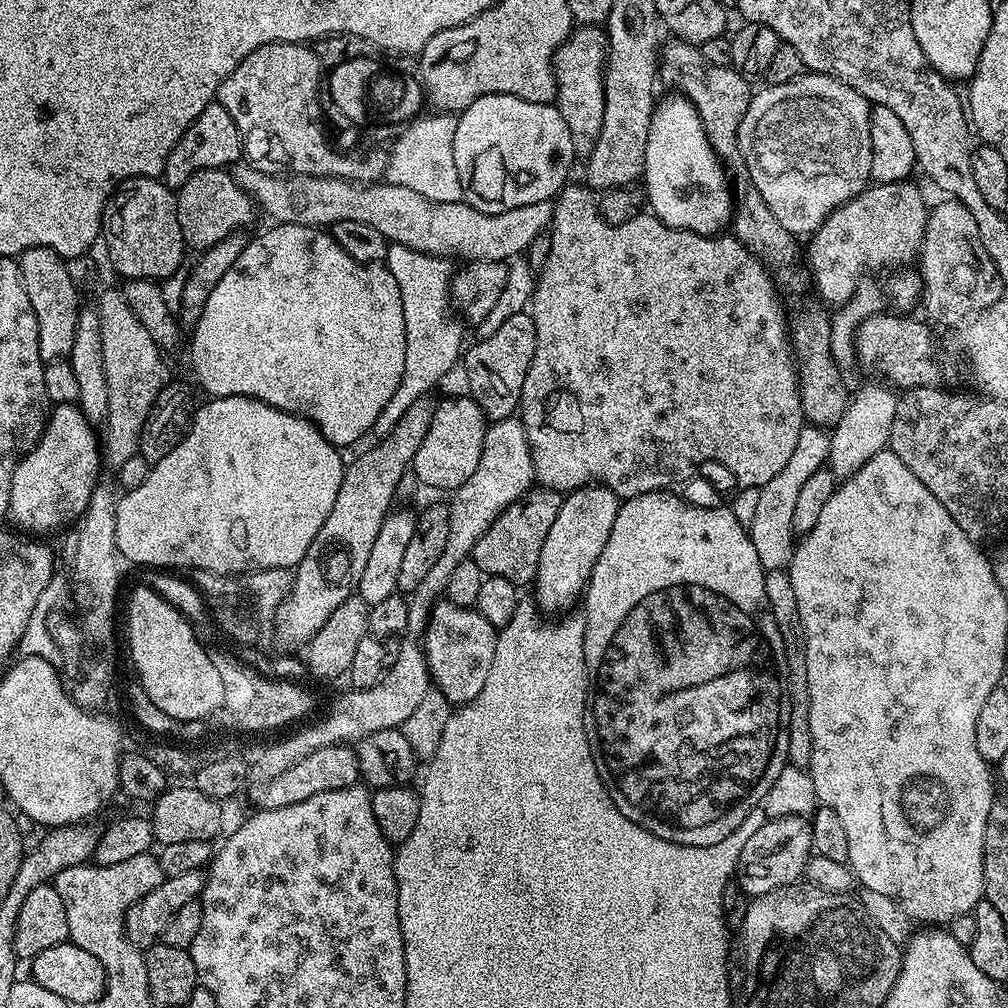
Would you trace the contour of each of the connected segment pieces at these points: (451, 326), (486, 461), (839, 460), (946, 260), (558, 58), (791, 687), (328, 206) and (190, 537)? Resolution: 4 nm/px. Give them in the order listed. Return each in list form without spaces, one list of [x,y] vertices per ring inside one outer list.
[[[424,262],[428,264],[395,264],[387,265],[390,274],[394,274],[394,282],[398,282],[398,290],[402,294],[402,318],[406,322],[406,362],[402,370],[402,382],[398,382],[398,390],[390,397],[390,405],[403,406],[409,408],[418,402],[418,398],[429,395],[432,387],[451,370],[457,367],[462,353],[465,351],[464,328],[455,315],[448,316],[450,312],[450,289],[452,287],[452,277],[454,268],[448,262]]]
[[[515,415],[507,416],[504,420],[491,421],[486,430],[486,438],[482,442],[482,458],[478,458],[478,466],[474,469],[474,474],[470,474],[470,479],[467,482],[462,482],[462,486],[451,493],[450,503],[448,504],[450,535],[446,541],[446,550],[442,550],[438,562],[434,562],[434,566],[426,574],[426,578],[422,578],[422,582],[418,582],[418,586],[410,593],[410,599],[408,600],[408,635],[405,636],[402,646],[398,650],[398,658],[394,660],[394,666],[390,666],[388,673],[374,686],[348,690],[345,696],[338,697],[336,705],[321,720],[316,720],[313,724],[305,723],[300,726],[305,726],[305,728],[298,729],[293,736],[288,736],[285,740],[276,740],[269,748],[262,749],[260,757],[256,760],[256,766],[254,762],[254,774],[256,770],[256,776],[260,779],[260,782],[267,782],[273,780],[276,776],[280,776],[282,770],[294,766],[294,762],[298,762],[298,758],[302,758],[306,754],[314,754],[314,750],[322,750],[326,746],[334,746],[335,744],[355,745],[378,730],[400,728],[406,722],[406,718],[410,718],[410,714],[414,714],[418,702],[422,702],[422,698],[426,698],[426,694],[430,691],[428,663],[424,657],[421,641],[417,638],[423,637],[424,631],[428,629],[428,619],[432,613],[433,603],[444,596],[446,582],[450,582],[450,573],[457,568],[458,562],[471,557],[478,538],[482,538],[482,534],[486,534],[486,530],[490,530],[490,526],[497,520],[501,512],[505,512],[514,501],[520,500],[530,491],[535,476],[532,451],[530,450],[530,442],[526,438],[524,423]]]
[[[876,383],[880,384],[864,384],[853,396],[851,393],[839,422],[831,429],[832,441],[827,467],[838,478],[852,476],[871,456],[889,447],[888,439],[894,422],[898,396],[887,383]]]
[[[951,198],[942,200],[929,211],[919,264],[924,284],[922,308],[925,308],[929,321],[934,320],[942,326],[963,325],[1005,295],[1006,285],[982,245],[973,214]]]
[[[580,26],[569,36],[567,44],[552,59],[552,71],[556,74],[556,109],[566,118],[566,126],[570,126],[570,138],[574,138],[574,146],[581,157],[587,158],[594,150],[594,142],[598,142],[598,134],[602,130],[602,114],[604,113],[604,59],[608,57],[608,38],[605,29],[600,26]]]
[[[785,570],[765,572],[766,598],[778,622],[782,634],[786,666],[788,667],[788,693],[790,694],[790,722],[788,723],[788,764],[807,769],[810,754],[814,750],[814,738],[810,738],[810,694],[806,682],[806,654],[804,653],[804,627],[798,614],[798,597],[794,595],[794,585]]]
[[[240,162],[231,169],[233,178],[251,196],[252,203],[269,216],[269,221],[276,224],[297,224],[311,228],[327,229],[338,222],[366,222],[366,226],[374,226],[378,234],[382,234],[393,245],[401,244],[412,252],[425,252],[428,258],[452,258],[461,256],[461,261],[502,260],[511,261],[527,253],[528,248],[539,235],[549,231],[552,222],[552,200],[534,202],[530,206],[518,206],[514,210],[506,210],[497,216],[474,210],[469,204],[436,204],[432,200],[414,194],[414,190],[406,190],[404,186],[394,186],[387,182],[353,182],[339,180],[336,176],[293,176],[263,172],[253,168],[247,162]]]
[[[217,396],[207,401],[209,404],[201,403],[196,410],[196,417],[192,420],[190,430],[186,434],[186,438],[182,438],[182,442],[178,442],[178,446],[174,446],[174,450],[170,450],[170,454],[166,454],[166,458],[162,458],[156,464],[151,465],[148,470],[148,477],[146,482],[142,482],[142,486],[134,486],[134,490],[124,492],[119,497],[116,506],[117,516],[117,536],[116,536],[116,550],[121,557],[126,561],[129,560],[132,564],[145,564],[148,568],[156,568],[152,570],[180,570],[176,568],[194,568],[201,572],[212,572],[216,576],[224,576],[233,578],[239,577],[241,574],[251,573],[256,571],[266,570],[267,568],[287,568],[289,570],[295,569],[300,560],[306,554],[306,550],[310,550],[310,542],[314,542],[315,536],[318,535],[318,530],[322,530],[322,522],[326,522],[326,517],[330,515],[330,509],[334,507],[334,498],[338,498],[338,486],[342,486],[342,478],[344,477],[344,470],[346,467],[345,461],[340,461],[337,445],[331,444],[322,433],[320,429],[312,423],[311,420],[305,420],[302,416],[295,416],[289,412],[278,410],[274,406],[270,406],[261,400],[255,400],[249,396]]]

